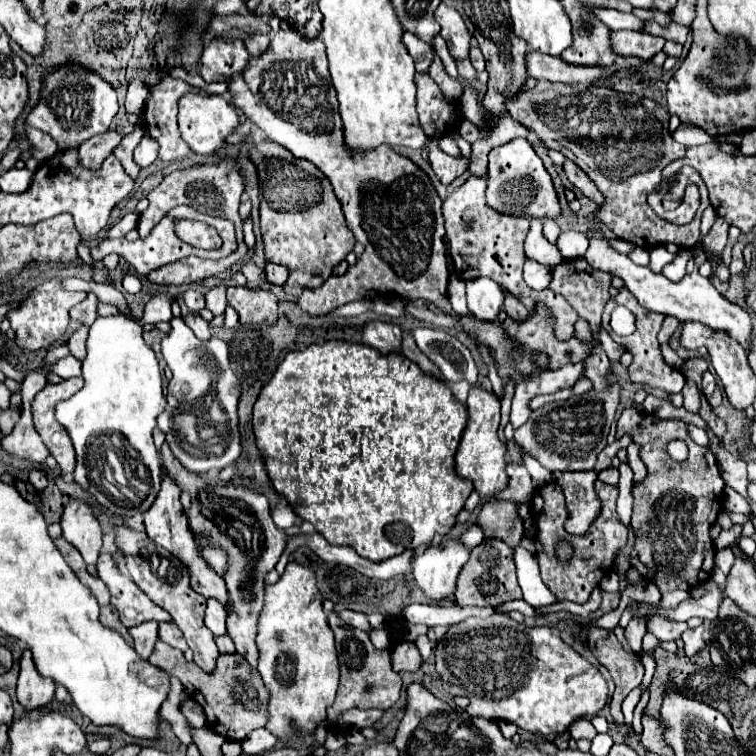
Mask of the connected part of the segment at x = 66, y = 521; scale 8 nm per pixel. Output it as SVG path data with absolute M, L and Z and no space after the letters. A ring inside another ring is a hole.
M70 501L62 513L60 525L62 537L80 551L84 563L96 565L102 547L102 531L92 509L86 503Z

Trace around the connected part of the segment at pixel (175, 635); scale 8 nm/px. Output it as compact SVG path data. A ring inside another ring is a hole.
M164 621L164 623L160 623L158 633L160 633L160 639L162 639L164 643L172 645L174 649L180 649L180 651L186 651L186 649L188 649L184 635L182 635L182 631L178 631L178 625L176 625L174 621Z

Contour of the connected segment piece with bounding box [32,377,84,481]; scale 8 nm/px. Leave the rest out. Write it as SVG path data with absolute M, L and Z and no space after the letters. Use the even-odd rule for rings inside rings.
M82 377L64 379L58 385L46 385L32 401L34 427L36 427L38 435L42 437L44 445L48 447L50 455L58 461L60 477L64 481L72 481L76 455L74 455L74 447L70 443L68 433L54 419L54 403L60 401L60 399L72 397L76 391L80 391L82 385L84 385Z

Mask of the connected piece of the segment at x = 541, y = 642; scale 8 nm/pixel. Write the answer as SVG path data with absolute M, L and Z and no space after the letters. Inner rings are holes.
M494 615L486 619L468 617L458 625L452 625L438 641L436 671L442 679L442 687L450 695L470 699L466 707L470 717L484 717L492 721L504 719L524 731L540 735L564 733L570 723L580 717L594 717L606 705L608 687L596 665L592 665L576 651L574 655L562 655L562 651L574 651L574 647L566 645L562 637L550 627L528 627L524 623L512 621L506 615Z

